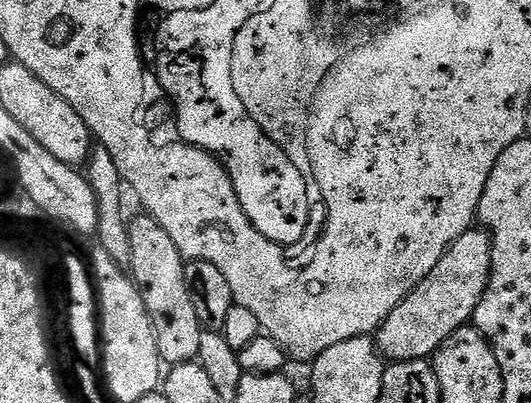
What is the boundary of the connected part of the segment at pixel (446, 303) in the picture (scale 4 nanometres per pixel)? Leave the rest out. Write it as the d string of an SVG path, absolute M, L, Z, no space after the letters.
M483 229L462 233L458 241L430 269L430 277L422 280L386 317L386 321L375 332L374 342L383 358L392 363L418 361L435 356L444 342L459 327L465 326L476 312L478 301L482 301L488 288L492 268L492 237Z

